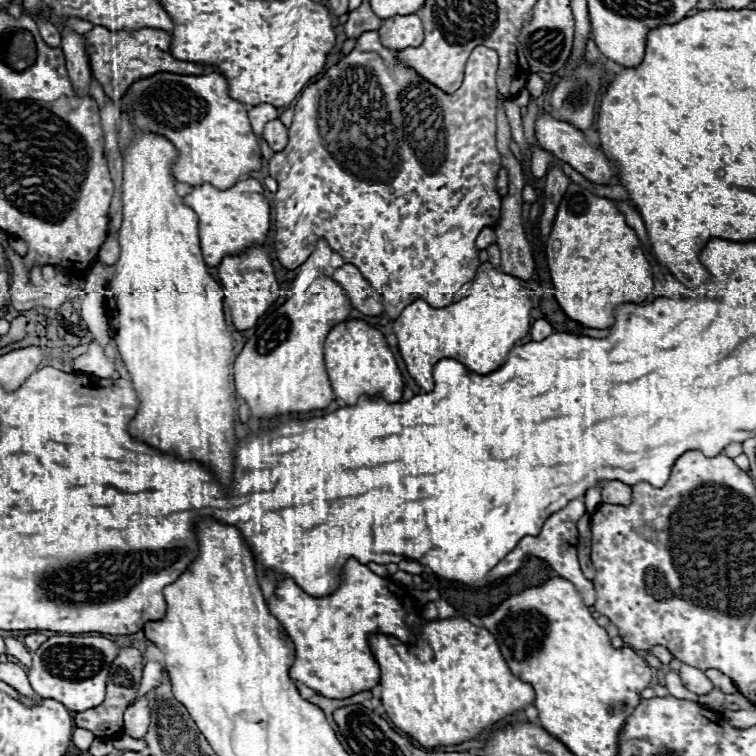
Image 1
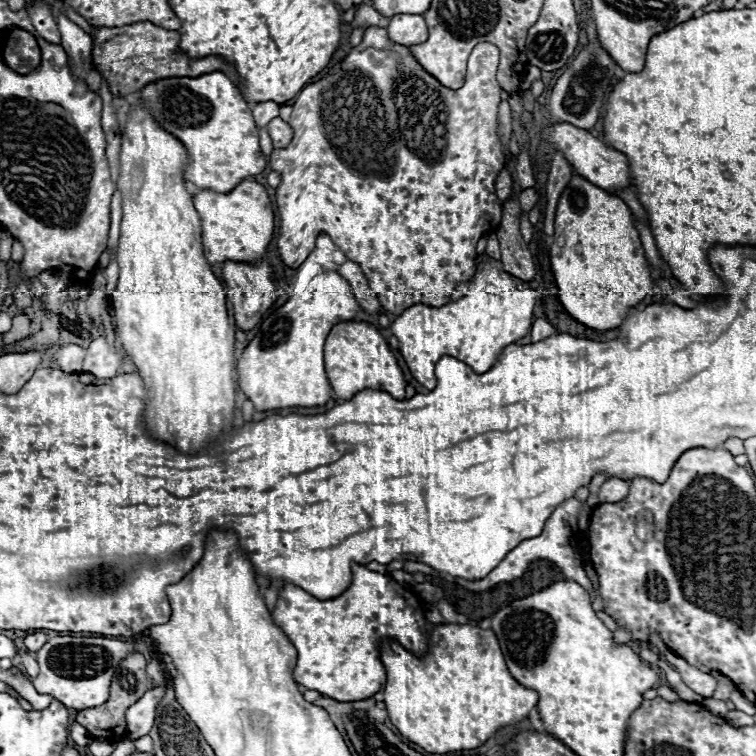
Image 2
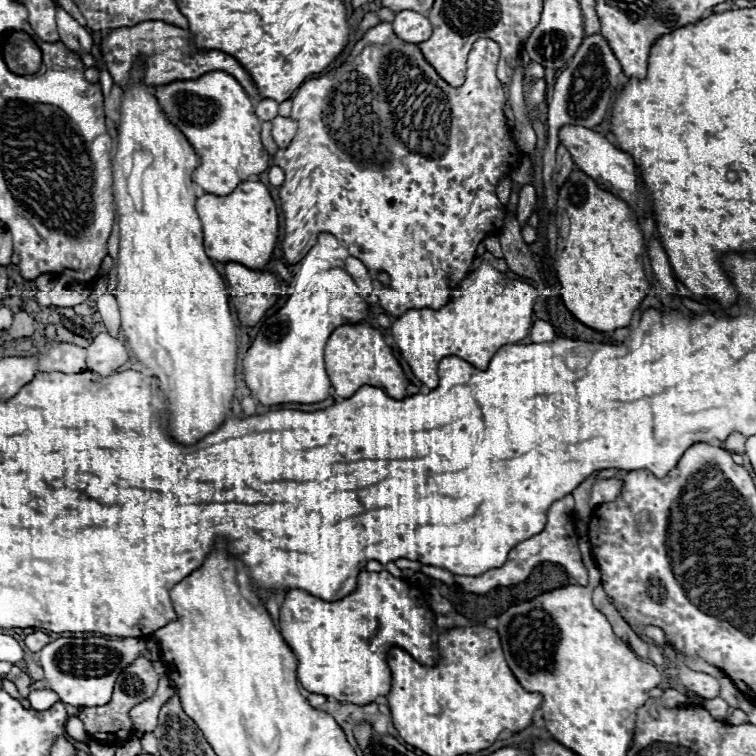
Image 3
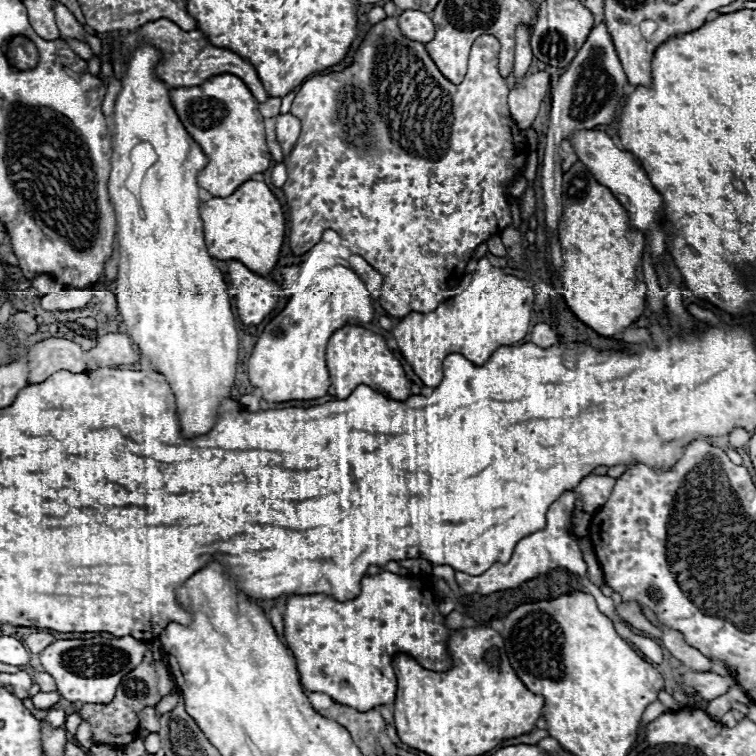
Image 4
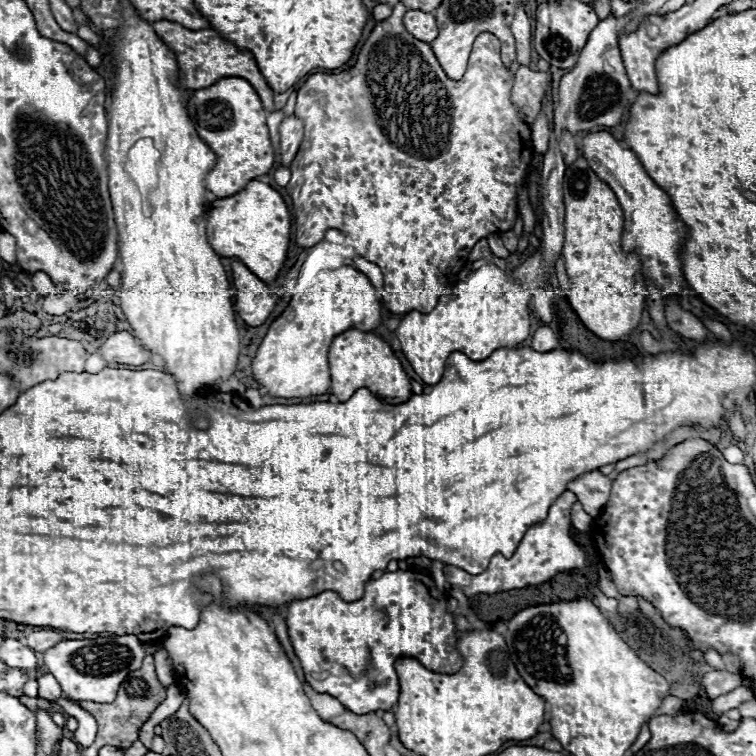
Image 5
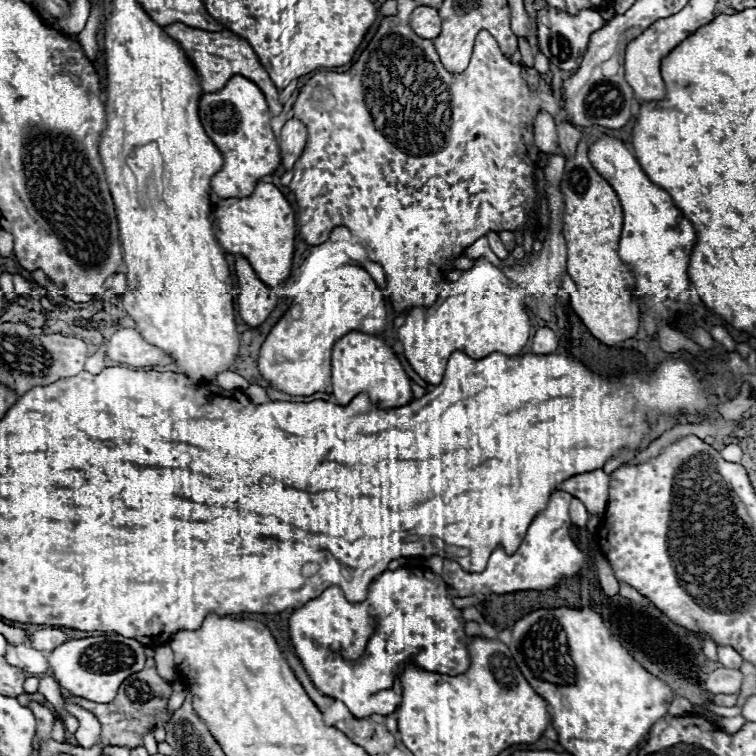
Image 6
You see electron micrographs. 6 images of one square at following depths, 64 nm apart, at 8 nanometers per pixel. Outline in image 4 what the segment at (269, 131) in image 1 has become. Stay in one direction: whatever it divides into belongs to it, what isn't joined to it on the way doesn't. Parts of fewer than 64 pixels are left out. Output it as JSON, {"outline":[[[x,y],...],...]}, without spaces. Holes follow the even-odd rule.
{"outline":[[[280,114],[276,118],[276,134],[278,134],[278,142],[282,146],[284,156],[290,154],[300,136],[300,120],[294,118],[292,114]]]}

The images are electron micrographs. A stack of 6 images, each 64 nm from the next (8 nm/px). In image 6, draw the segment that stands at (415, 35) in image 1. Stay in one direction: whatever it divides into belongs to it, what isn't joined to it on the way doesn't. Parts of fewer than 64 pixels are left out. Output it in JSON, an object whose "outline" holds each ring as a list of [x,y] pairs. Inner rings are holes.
{"outline":[[[418,6],[418,8],[412,12],[410,26],[412,26],[412,30],[414,30],[418,36],[434,40],[434,36],[438,36],[438,32],[440,32],[442,18],[438,16],[438,10],[436,10],[436,8],[432,8],[432,6]]]}

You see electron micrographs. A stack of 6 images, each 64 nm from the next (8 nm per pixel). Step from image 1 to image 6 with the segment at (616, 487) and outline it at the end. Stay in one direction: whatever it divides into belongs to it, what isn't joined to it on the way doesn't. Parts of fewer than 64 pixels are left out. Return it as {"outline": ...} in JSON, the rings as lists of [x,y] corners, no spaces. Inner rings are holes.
{"outline":[[[602,468],[578,474],[568,478],[566,482],[558,484],[558,490],[572,494],[574,498],[582,500],[590,514],[602,514],[608,504],[608,482],[610,476],[604,474]]]}

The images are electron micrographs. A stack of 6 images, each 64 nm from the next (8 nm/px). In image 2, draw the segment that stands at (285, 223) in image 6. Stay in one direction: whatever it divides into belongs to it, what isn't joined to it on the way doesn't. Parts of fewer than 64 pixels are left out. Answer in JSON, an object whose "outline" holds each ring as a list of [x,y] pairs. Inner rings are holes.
{"outline":[[[240,182],[228,194],[202,190],[194,196],[194,206],[202,218],[204,256],[210,262],[260,262],[274,236],[274,210],[268,192],[258,182]]]}

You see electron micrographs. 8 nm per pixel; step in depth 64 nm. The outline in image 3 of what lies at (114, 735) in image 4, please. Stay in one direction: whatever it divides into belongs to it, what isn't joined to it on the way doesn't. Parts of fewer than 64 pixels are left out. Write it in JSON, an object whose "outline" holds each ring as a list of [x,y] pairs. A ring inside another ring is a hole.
{"outline":[[[140,656],[134,664],[130,664],[128,668],[122,670],[122,676],[118,676],[118,684],[114,686],[114,694],[112,700],[104,706],[84,706],[78,714],[78,718],[84,722],[86,732],[94,738],[94,740],[104,740],[104,742],[126,742],[132,736],[132,718],[130,718],[130,710],[134,706],[138,706],[140,702],[148,700],[154,696],[156,688],[158,688],[158,674],[152,666],[150,660],[146,660],[144,656]]]}

